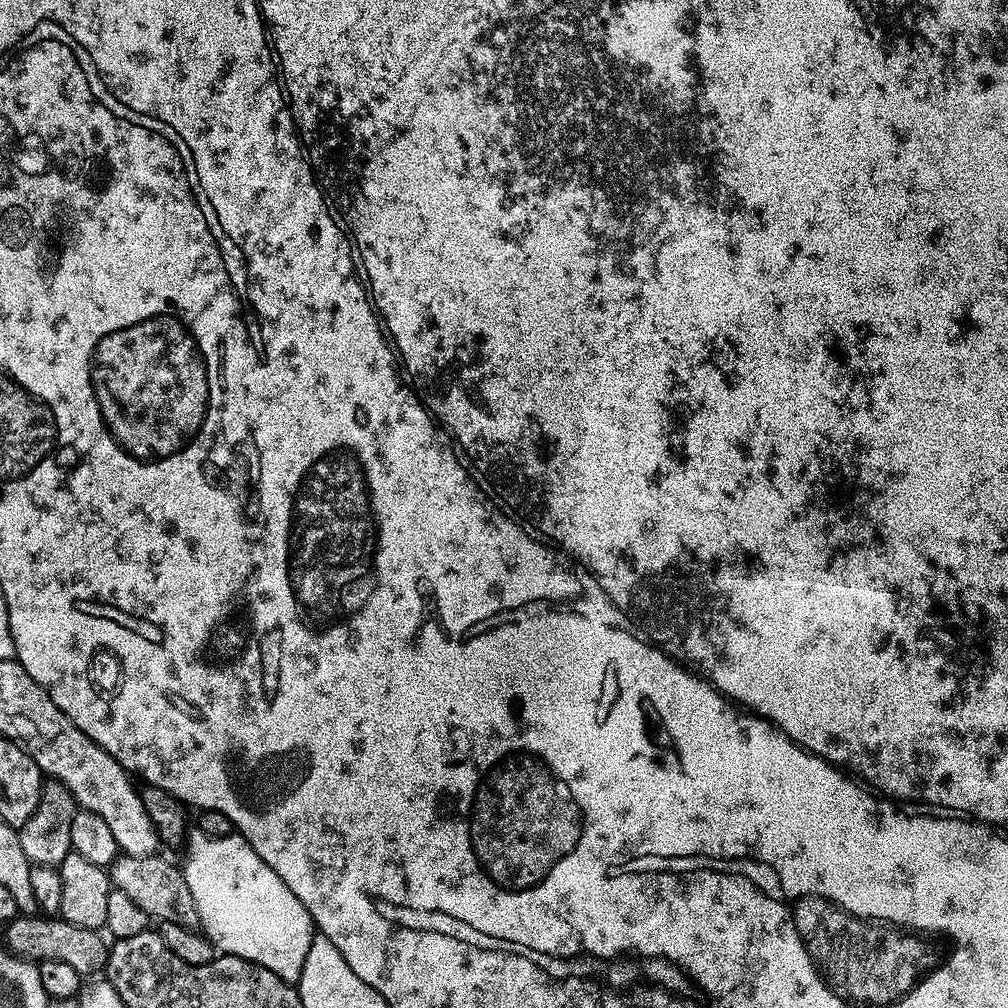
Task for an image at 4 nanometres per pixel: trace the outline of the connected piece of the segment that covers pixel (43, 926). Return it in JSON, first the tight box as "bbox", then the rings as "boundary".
{"bbox":[6,918,109,978],"boundary":[[[17,918],[7,925],[8,941],[6,947],[13,956],[29,962],[65,962],[69,963],[80,976],[94,978],[107,969],[109,945],[101,939],[99,933],[82,930],[66,923],[62,918]]]}

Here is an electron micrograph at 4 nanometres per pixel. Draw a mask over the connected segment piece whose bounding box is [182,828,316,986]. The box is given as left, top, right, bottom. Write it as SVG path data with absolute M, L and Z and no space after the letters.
M194 828L187 834L184 850L188 854L182 871L198 906L200 928L205 936L211 942L217 943L225 955L254 962L270 970L287 984L297 985L316 937L315 920L312 918L312 913L306 910L305 904L286 886L286 882L266 865L242 835L211 838L199 828Z

